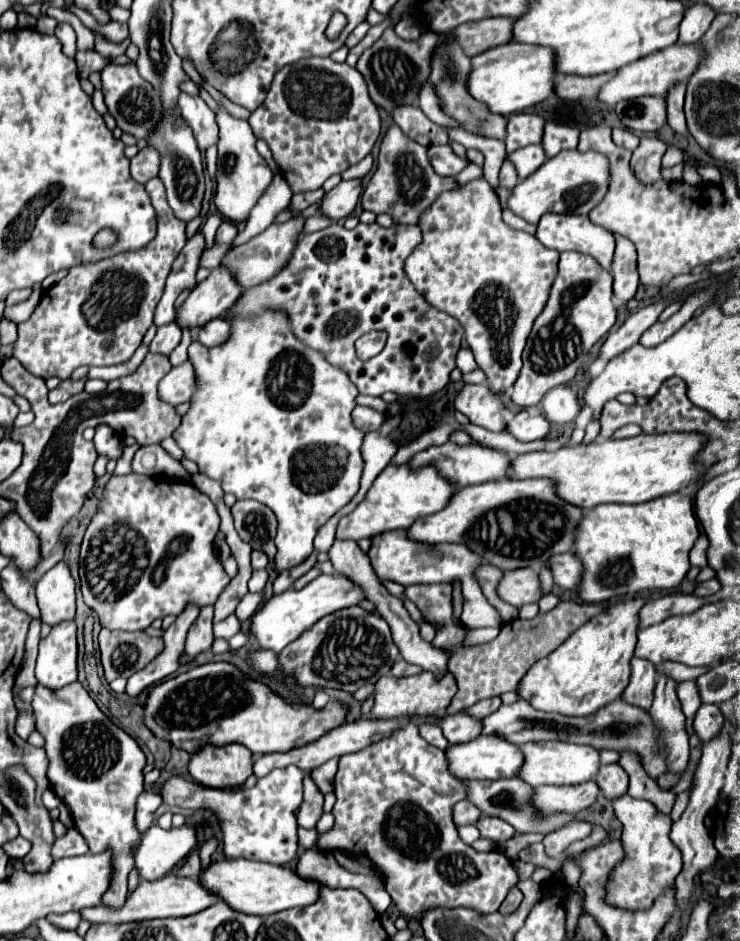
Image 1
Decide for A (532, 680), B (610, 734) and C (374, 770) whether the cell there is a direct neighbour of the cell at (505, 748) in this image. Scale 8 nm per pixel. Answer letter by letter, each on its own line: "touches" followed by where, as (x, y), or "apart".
A: apart
B: touches (501, 738)
C: touches (449, 769)

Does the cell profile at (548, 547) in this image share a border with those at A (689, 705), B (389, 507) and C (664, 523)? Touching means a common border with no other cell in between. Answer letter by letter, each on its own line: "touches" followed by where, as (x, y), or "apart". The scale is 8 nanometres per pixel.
A: apart
B: touches (433, 512)
C: touches (576, 529)

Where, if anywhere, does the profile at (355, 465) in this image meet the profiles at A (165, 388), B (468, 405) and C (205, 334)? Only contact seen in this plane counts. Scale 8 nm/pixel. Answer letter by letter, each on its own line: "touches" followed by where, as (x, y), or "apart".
A: touches (194, 377)
B: apart
C: touches (223, 341)

